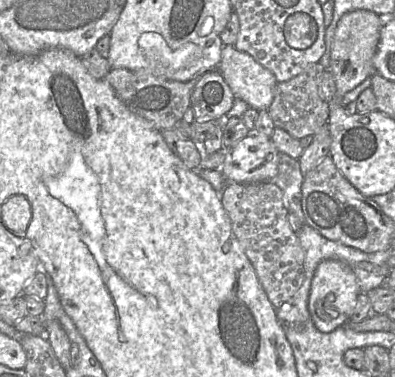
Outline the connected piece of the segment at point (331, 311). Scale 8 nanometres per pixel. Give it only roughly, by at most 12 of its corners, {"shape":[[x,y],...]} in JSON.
{"shape":[[317,266],[308,311],[323,333],[349,321],[360,293],[353,270]]}

